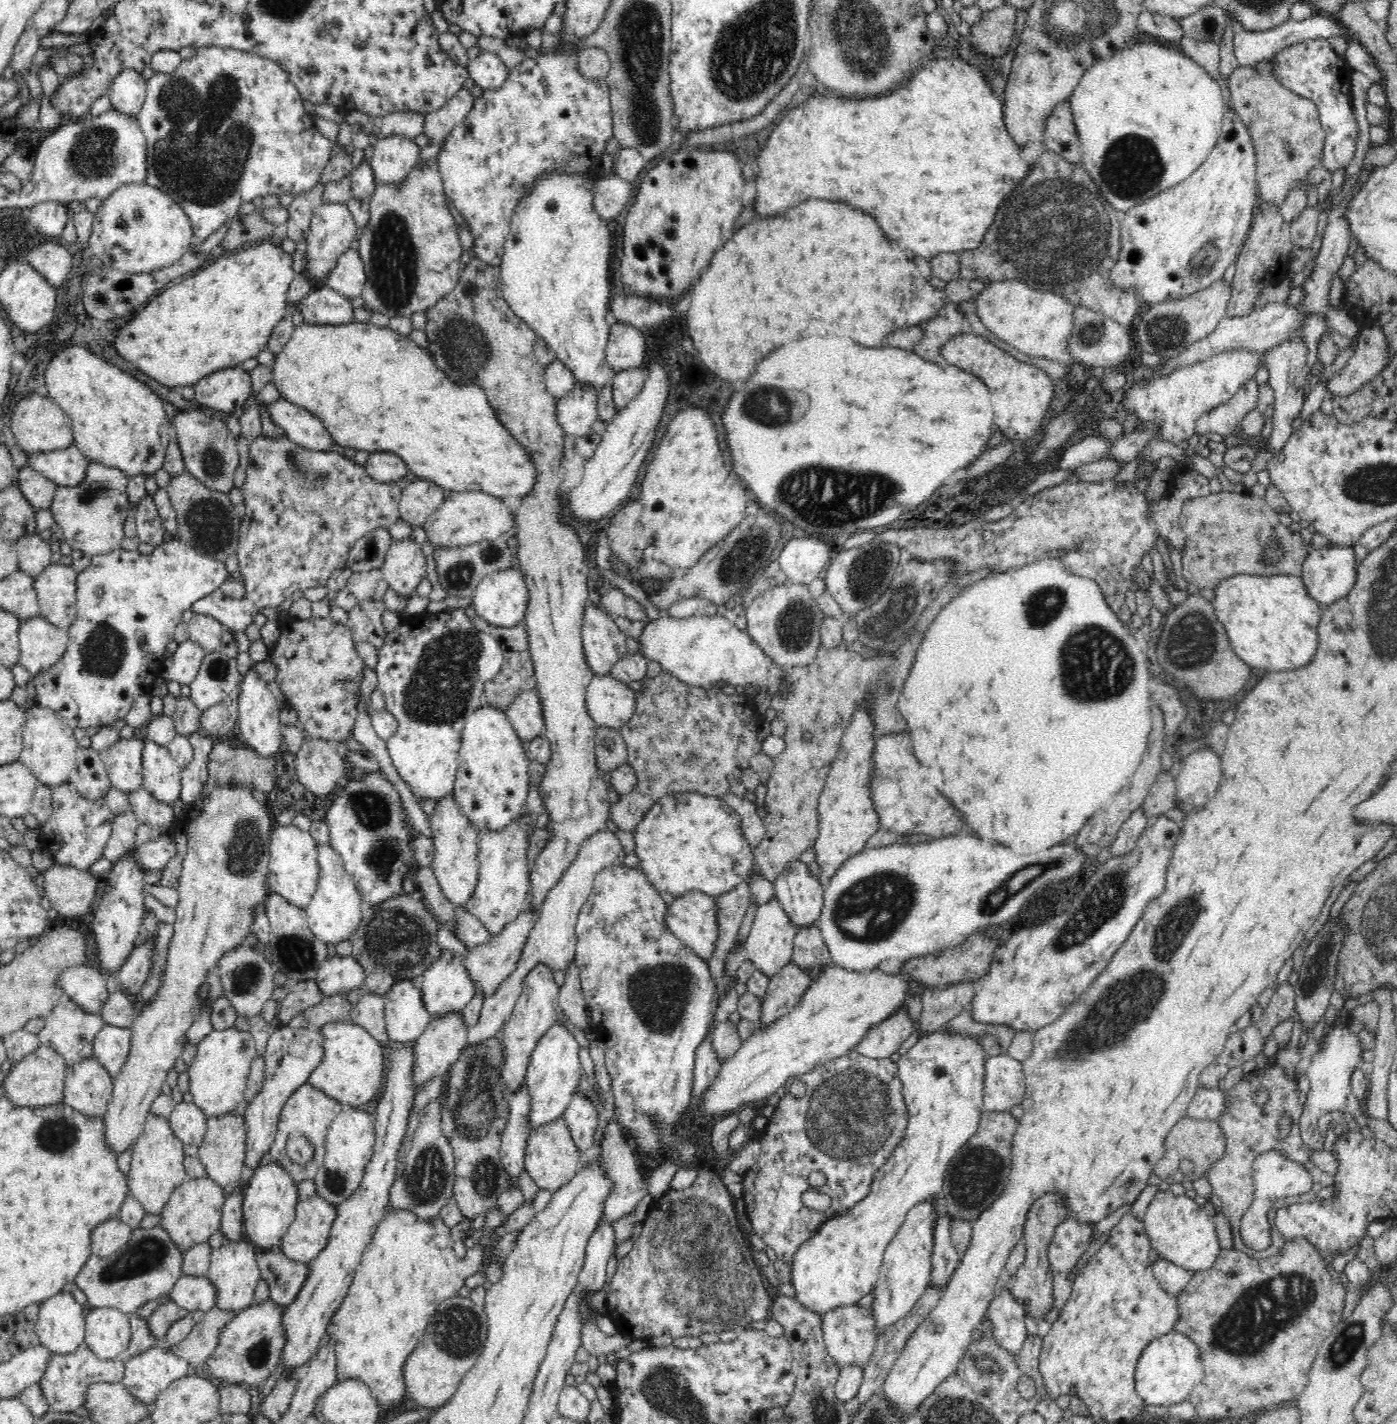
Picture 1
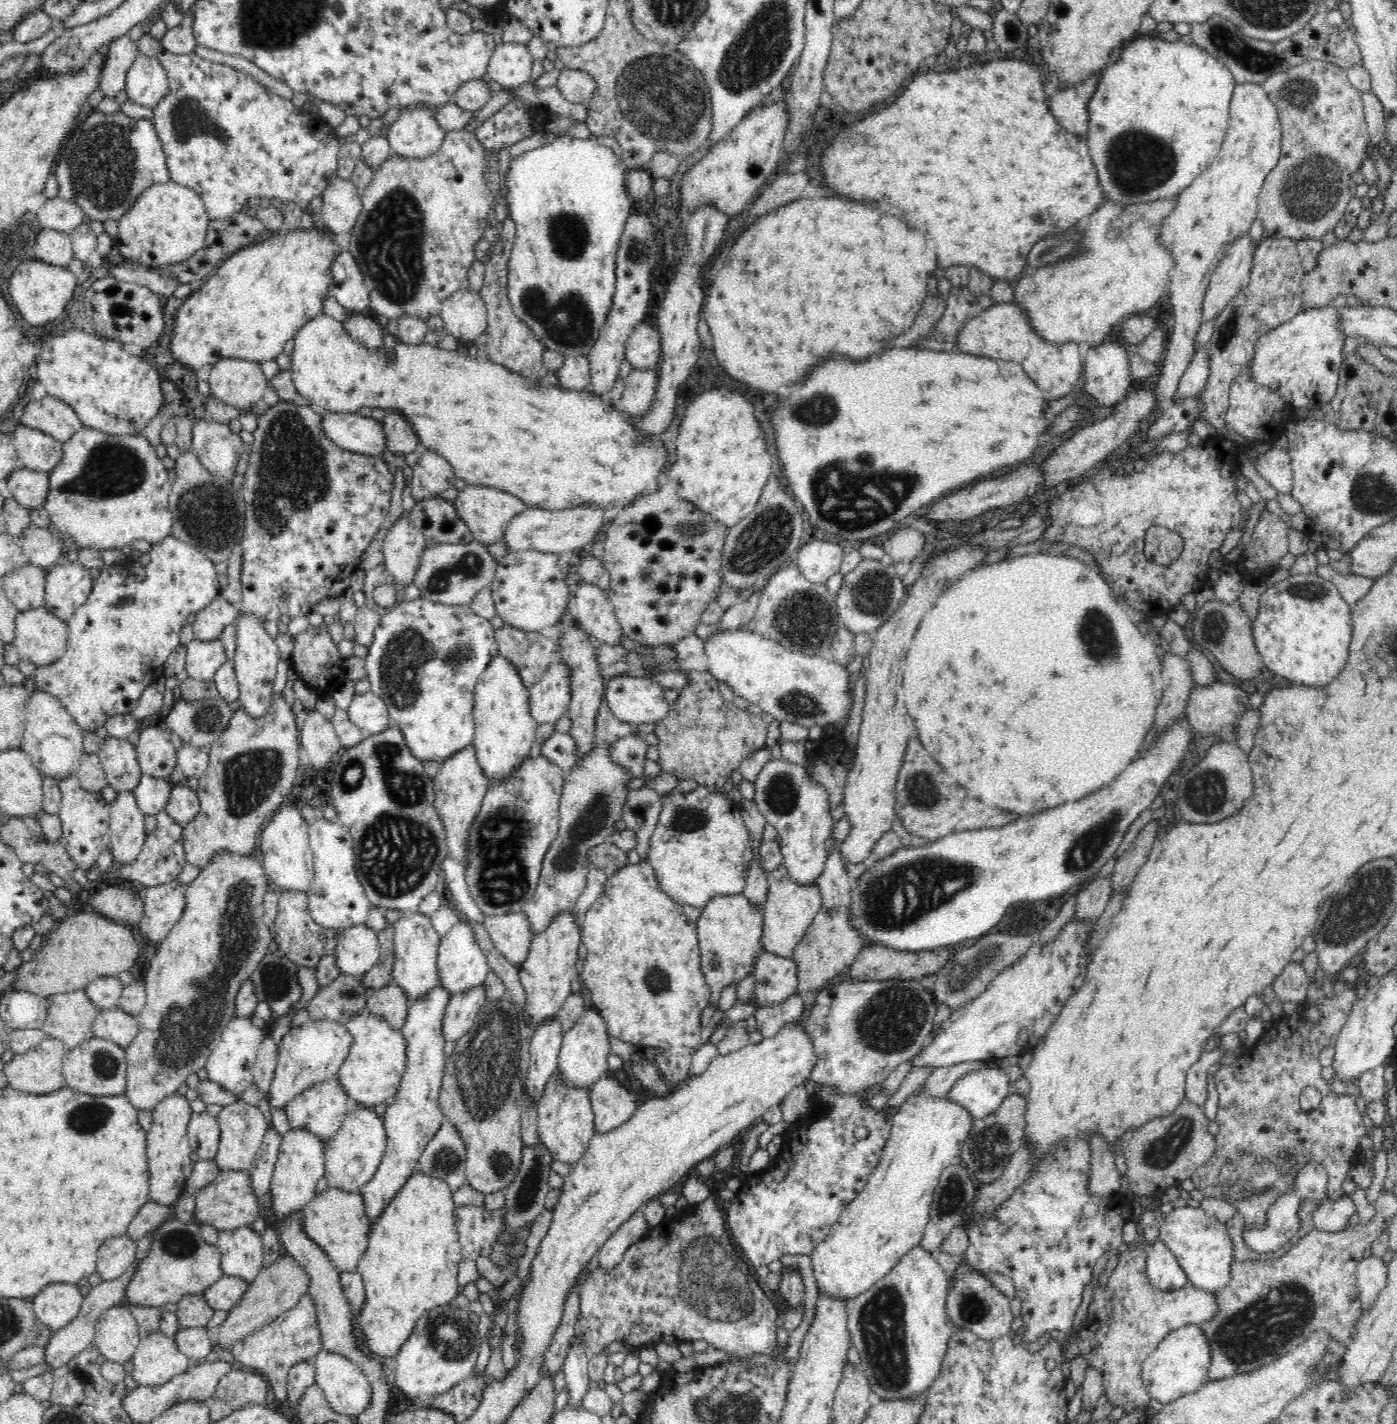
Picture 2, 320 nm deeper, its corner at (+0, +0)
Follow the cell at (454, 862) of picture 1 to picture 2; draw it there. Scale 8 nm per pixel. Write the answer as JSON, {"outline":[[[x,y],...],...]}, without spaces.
{"outline":[[[470,745],[460,752],[456,752],[454,756],[451,755],[450,758],[440,762],[433,782],[434,809],[440,817],[440,821],[444,823],[449,855],[465,869],[468,866],[468,860],[466,860],[468,831],[480,810],[491,781],[485,776],[482,767],[478,766],[475,749]]]}

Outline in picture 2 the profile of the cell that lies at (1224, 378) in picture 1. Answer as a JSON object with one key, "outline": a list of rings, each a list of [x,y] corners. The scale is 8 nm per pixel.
{"outline":[[[1328,305],[1319,309],[1308,308],[1306,311],[1300,311],[1288,322],[1284,322],[1264,336],[1260,336],[1256,346],[1254,346],[1254,356],[1245,368],[1248,372],[1251,372],[1254,383],[1278,391],[1282,399],[1292,409],[1298,407],[1304,409],[1312,405],[1320,406],[1323,403],[1329,403],[1336,394],[1339,371],[1342,362],[1344,362],[1344,352],[1342,350],[1344,350],[1346,335],[1338,329],[1338,318],[1340,318],[1338,314],[1340,314],[1340,311]]]}

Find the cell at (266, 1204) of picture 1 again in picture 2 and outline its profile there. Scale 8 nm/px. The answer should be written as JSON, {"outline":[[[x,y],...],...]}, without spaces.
{"outline":[[[292,1128],[282,1135],[269,1190],[273,1197],[273,1212],[277,1217],[274,1226],[278,1232],[286,1216],[303,1211],[318,1193],[317,1182],[324,1177],[325,1143],[306,1129]]]}

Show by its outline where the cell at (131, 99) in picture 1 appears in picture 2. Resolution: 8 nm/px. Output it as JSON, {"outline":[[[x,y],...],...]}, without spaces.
{"outline":[[[138,55],[126,72],[124,89],[131,102],[152,108],[168,96],[166,69],[156,57]]]}

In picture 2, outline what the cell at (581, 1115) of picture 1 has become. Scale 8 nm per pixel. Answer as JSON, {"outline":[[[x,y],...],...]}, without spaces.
{"outline":[[[606,1074],[590,1087],[590,1104],[594,1111],[594,1132],[605,1133],[630,1120],[638,1100],[616,1078]]]}

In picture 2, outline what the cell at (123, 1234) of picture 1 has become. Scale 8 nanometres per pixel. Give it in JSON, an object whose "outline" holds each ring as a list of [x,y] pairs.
{"outline":[[[119,1235],[105,1240],[98,1250],[97,1273],[103,1281],[120,1278],[135,1262],[137,1243],[128,1235]]]}

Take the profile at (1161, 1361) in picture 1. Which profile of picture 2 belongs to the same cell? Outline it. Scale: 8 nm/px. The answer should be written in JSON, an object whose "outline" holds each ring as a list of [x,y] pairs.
{"outline":[[[1188,1325],[1166,1334],[1164,1340],[1150,1352],[1148,1358],[1142,1363],[1141,1377],[1151,1398],[1167,1405],[1182,1398],[1185,1394],[1196,1392],[1207,1381],[1210,1360],[1210,1344],[1208,1338],[1203,1334],[1201,1326]]]}

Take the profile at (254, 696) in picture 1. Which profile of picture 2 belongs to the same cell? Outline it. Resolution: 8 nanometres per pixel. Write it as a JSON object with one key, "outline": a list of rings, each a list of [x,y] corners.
{"outline":[[[239,613],[236,625],[236,648],[232,658],[233,667],[238,681],[240,696],[236,702],[251,718],[262,718],[270,710],[273,680],[277,673],[280,654],[274,638],[266,632],[262,621],[250,613]]]}

